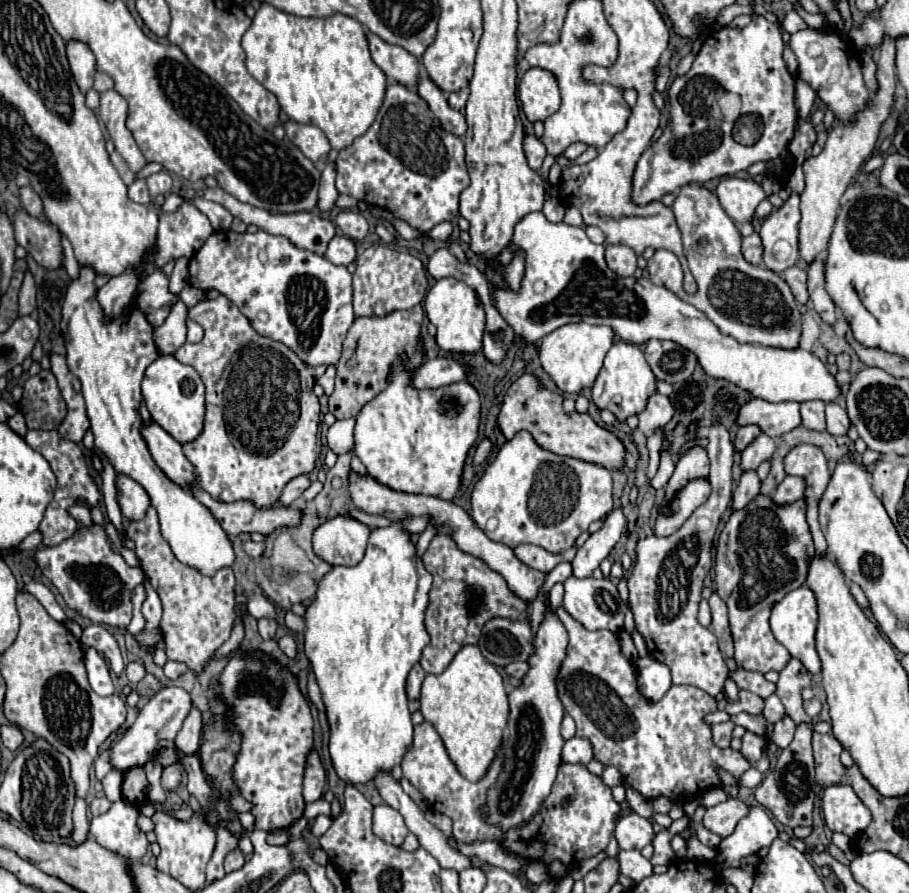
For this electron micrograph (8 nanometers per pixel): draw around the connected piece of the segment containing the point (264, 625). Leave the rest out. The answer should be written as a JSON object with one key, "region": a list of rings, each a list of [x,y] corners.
{"region":[[[260,619],[258,621],[258,631],[262,635],[262,639],[274,639],[276,635],[276,621],[274,619]]]}

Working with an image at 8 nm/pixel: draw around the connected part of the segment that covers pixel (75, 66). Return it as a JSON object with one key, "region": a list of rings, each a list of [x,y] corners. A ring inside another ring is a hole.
{"region":[[[74,41],[66,43],[66,53],[74,81],[80,87],[80,91],[86,93],[92,87],[92,75],[96,71],[94,55],[90,55],[90,49],[84,43],[74,43]]]}

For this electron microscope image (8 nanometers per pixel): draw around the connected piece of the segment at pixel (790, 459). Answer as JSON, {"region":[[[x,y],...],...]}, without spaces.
{"region":[[[796,445],[790,449],[790,453],[784,457],[784,469],[788,475],[802,475],[806,479],[806,501],[808,501],[808,525],[814,537],[816,545],[816,555],[826,557],[828,555],[828,545],[826,539],[820,531],[818,525],[818,499],[822,497],[828,481],[830,481],[830,471],[826,457],[822,455],[820,447],[810,447],[810,445]]]}

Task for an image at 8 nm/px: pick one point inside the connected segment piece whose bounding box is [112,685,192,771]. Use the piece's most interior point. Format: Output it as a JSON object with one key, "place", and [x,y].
{"place":[162,717]}

